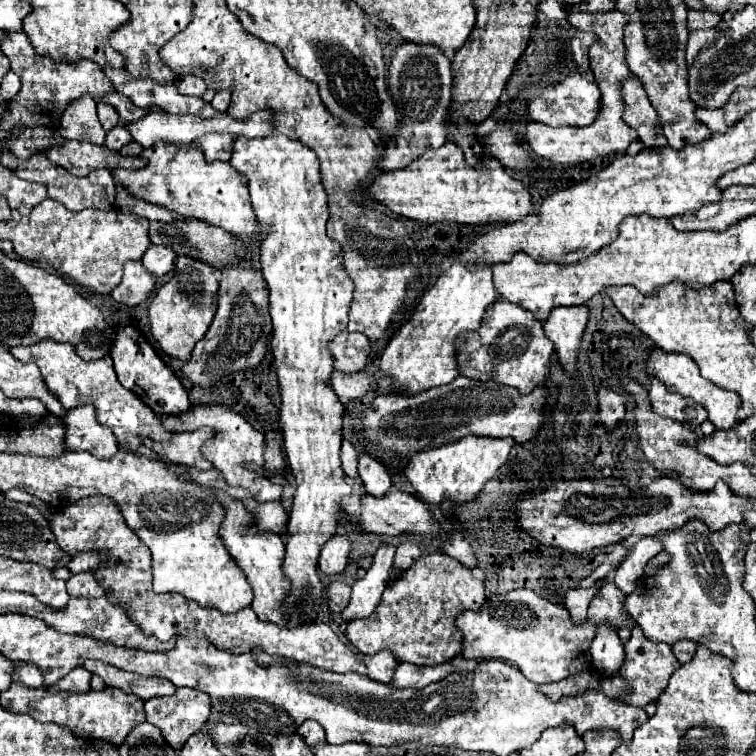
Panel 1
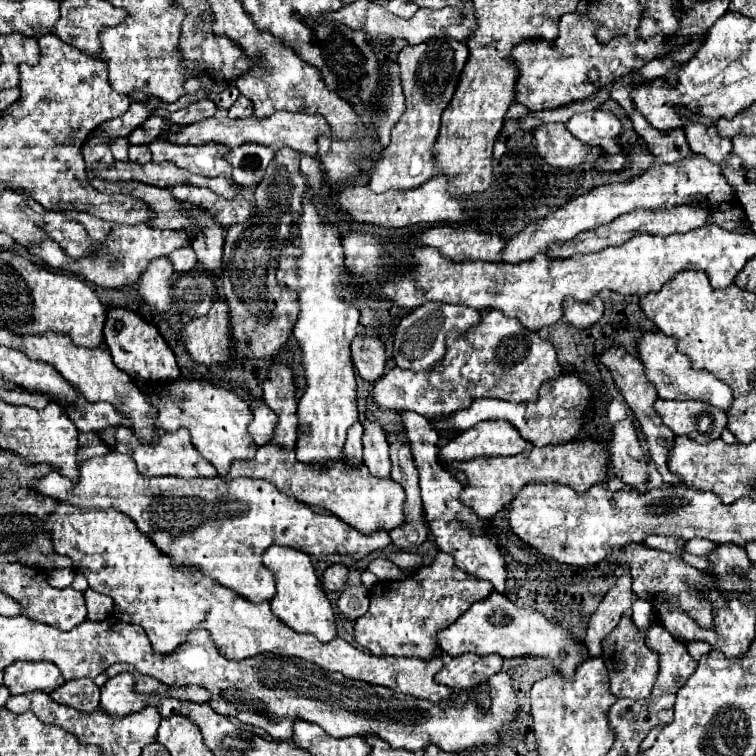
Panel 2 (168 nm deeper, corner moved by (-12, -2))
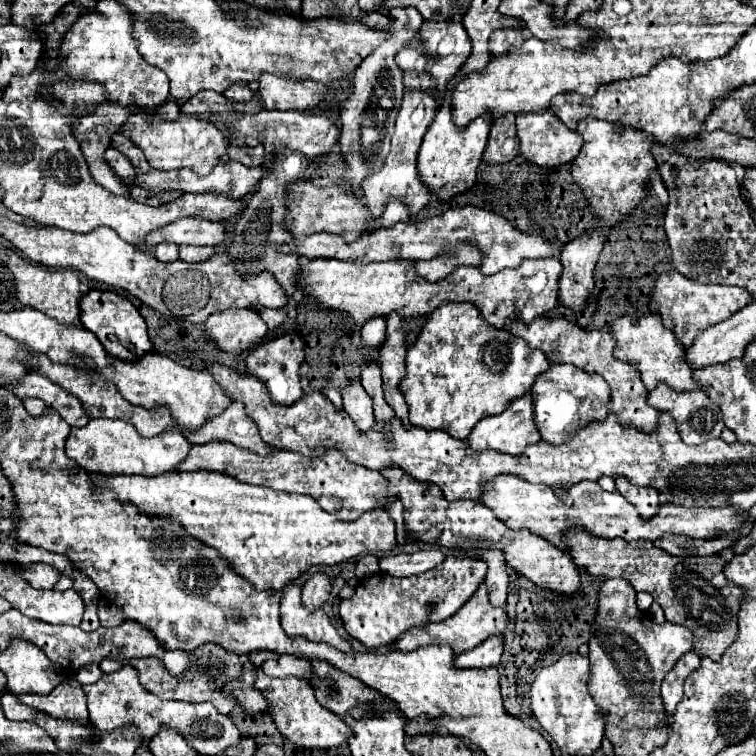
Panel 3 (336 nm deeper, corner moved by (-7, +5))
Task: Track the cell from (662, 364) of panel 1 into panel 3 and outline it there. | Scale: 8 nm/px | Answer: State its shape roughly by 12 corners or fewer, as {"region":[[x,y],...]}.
{"region":[[657,313],[611,323],[615,359],[649,391],[699,387]]}

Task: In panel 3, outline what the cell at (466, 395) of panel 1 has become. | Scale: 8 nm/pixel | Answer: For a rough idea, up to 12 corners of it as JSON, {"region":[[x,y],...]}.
{"region":[[551,365],[531,391],[541,439],[561,445],[609,413],[603,377]]}

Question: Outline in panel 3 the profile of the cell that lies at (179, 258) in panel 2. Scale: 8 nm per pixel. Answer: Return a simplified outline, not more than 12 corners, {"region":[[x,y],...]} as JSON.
{"region":[[181,245],[181,261],[211,259],[213,247]]}

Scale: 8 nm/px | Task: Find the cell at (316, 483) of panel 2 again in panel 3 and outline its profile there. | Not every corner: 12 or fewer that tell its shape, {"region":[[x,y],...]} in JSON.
{"region":[[193,445],[175,471],[215,471],[311,495],[341,521],[381,507],[387,481],[345,459]]}

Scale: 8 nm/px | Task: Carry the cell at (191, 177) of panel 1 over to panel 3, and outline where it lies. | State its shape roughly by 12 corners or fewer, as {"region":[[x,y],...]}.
{"region":[[135,113],[121,129],[153,169],[207,175],[227,139],[209,121]]}

